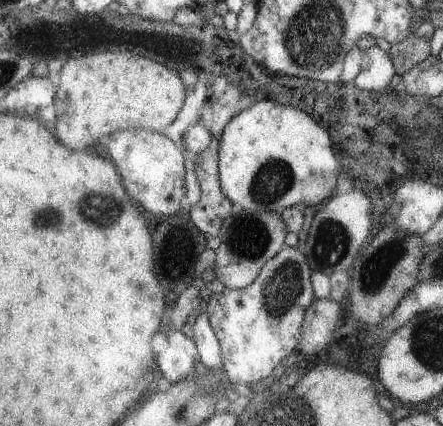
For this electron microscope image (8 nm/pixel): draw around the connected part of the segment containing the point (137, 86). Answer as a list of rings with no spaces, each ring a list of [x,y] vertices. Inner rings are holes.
[[[98,51],[78,57],[78,63],[76,59],[68,59],[58,71],[54,137],[68,149],[86,149],[116,129],[142,127],[160,131],[176,119],[185,98],[186,87],[178,75],[164,65],[132,53]]]

